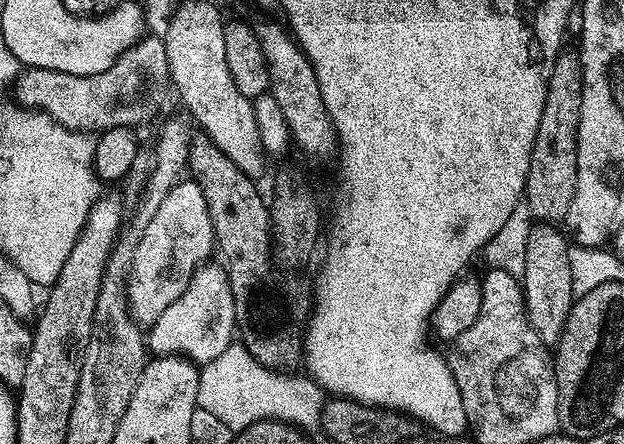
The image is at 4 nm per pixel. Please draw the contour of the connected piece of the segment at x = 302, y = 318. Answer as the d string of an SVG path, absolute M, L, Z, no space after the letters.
M197 132L190 143L190 151L188 152L188 167L187 172L194 178L198 187L202 187L202 195L206 195L206 207L210 211L210 223L212 230L216 236L214 242L218 253L221 253L222 264L224 270L228 272L228 282L230 283L230 295L234 295L234 315L236 316L236 327L238 330L239 344L245 345L250 351L250 355L254 355L254 359L258 359L258 363L262 363L268 369L275 369L277 371L292 371L295 365L299 366L302 361L302 354L304 352L304 330L308 328L308 318L312 316L312 307L314 304L314 293L308 285L300 277L295 277L295 272L284 271L288 273L279 273L278 270L272 269L274 266L274 250L272 248L272 215L270 212L269 202L262 194L256 190L257 182L251 177L247 177L242 170L234 167L234 163L230 163L230 159L226 159L226 155L222 155L222 151L218 151L218 147L210 140L205 133Z

